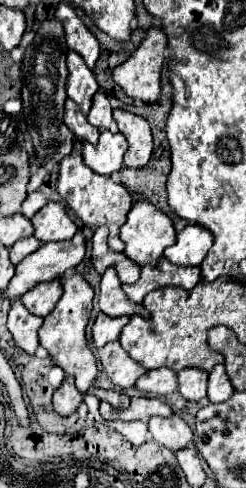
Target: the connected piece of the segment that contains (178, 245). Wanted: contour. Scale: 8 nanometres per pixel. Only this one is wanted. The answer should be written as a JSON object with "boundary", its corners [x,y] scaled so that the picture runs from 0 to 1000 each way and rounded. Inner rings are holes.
{"boundary":[[[768,459],[720,475],[720,492],[671,512],[671,529],[720,545],[809,545],[858,500],[866,484],[850,471],[801,459]]]}

